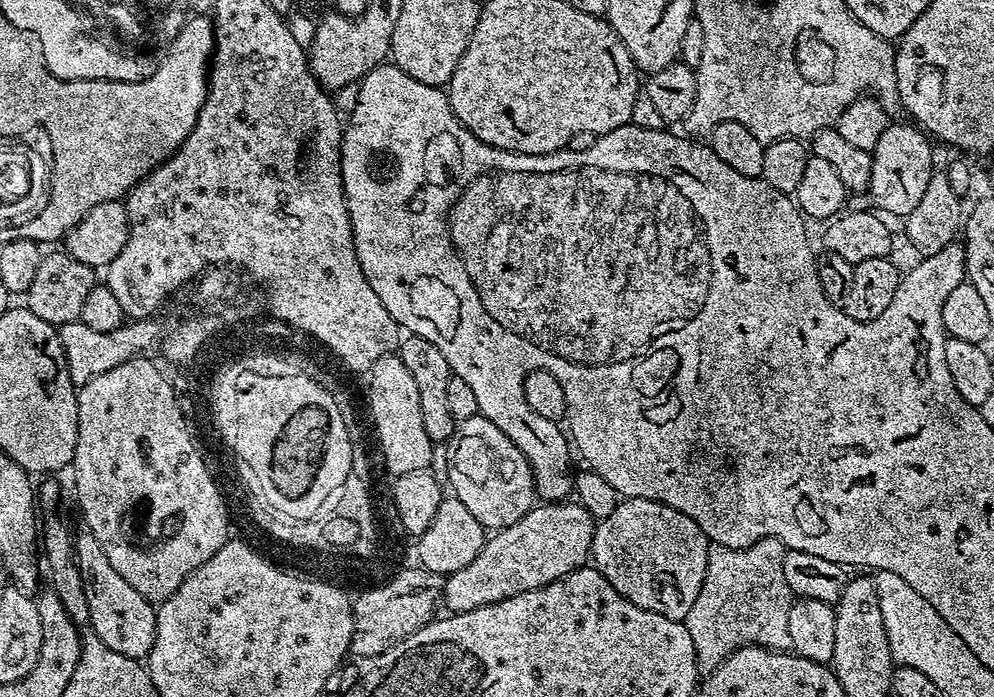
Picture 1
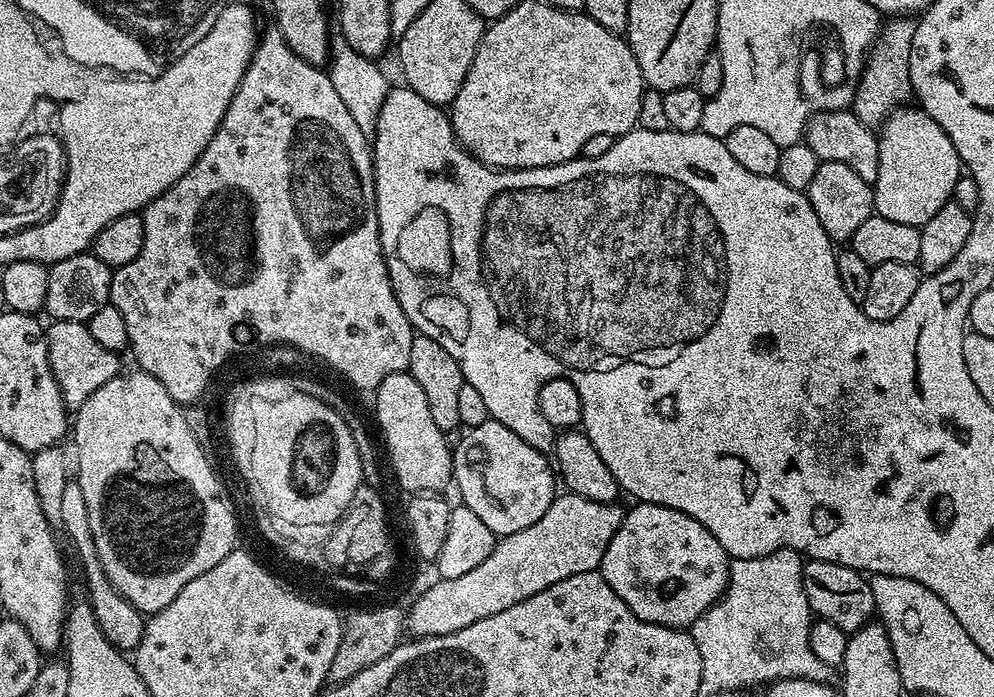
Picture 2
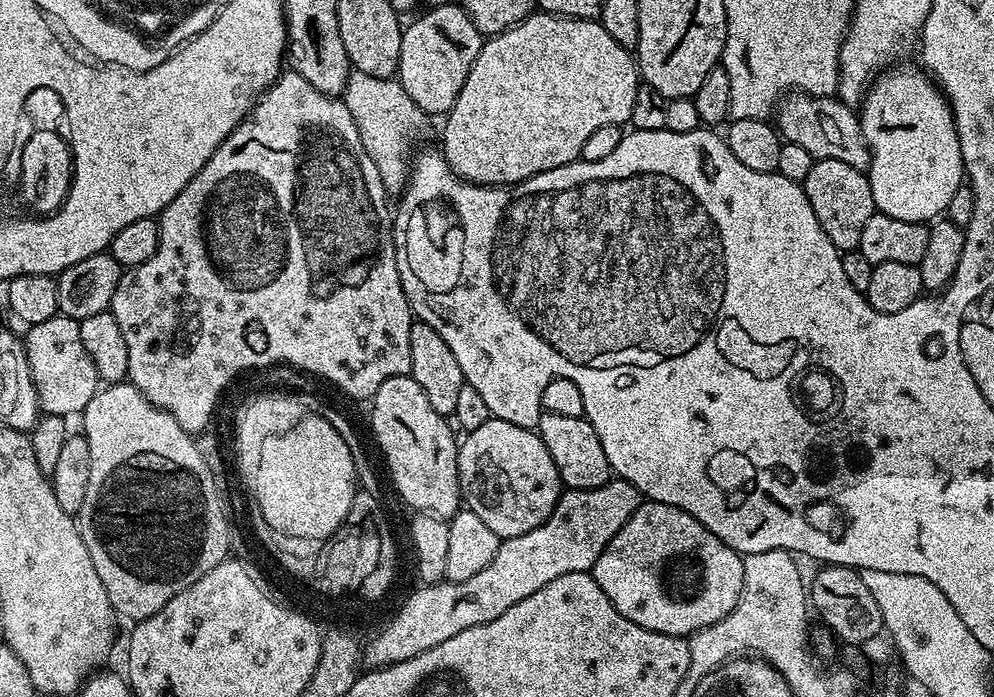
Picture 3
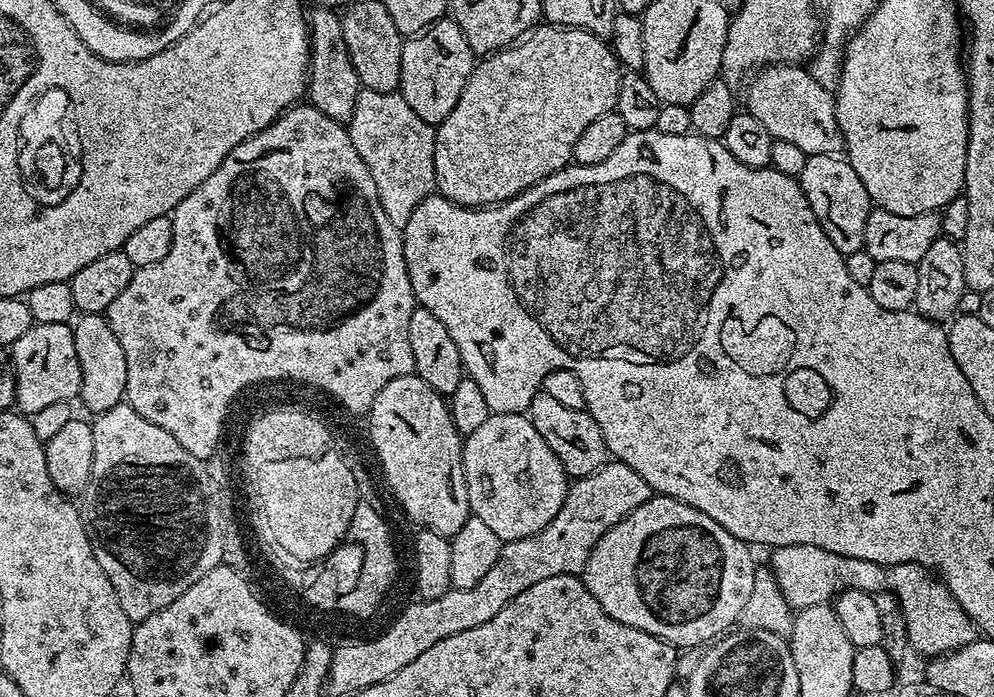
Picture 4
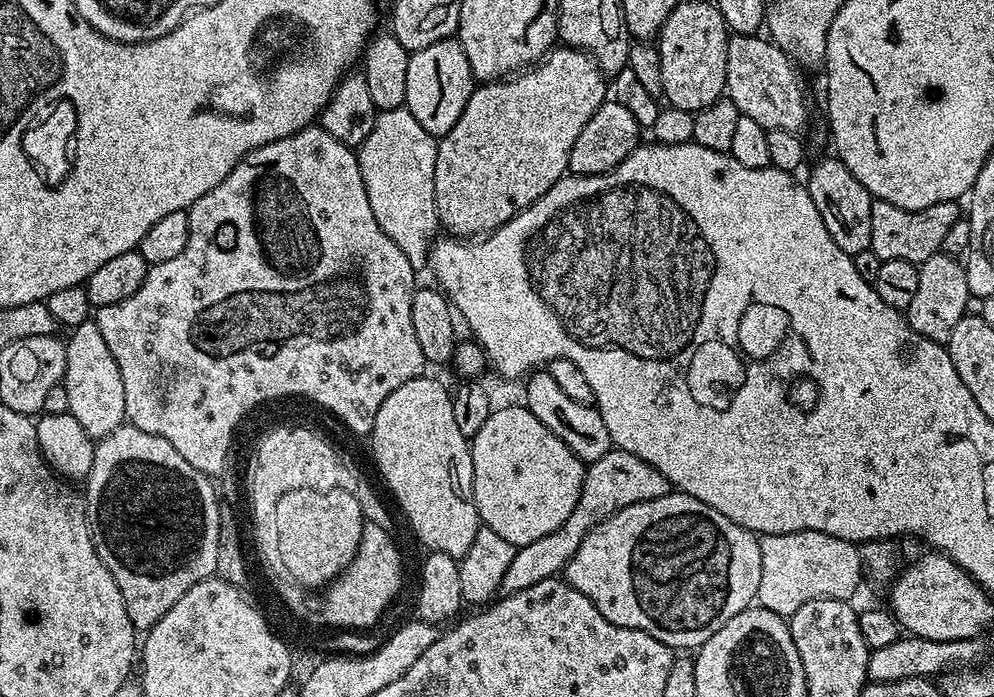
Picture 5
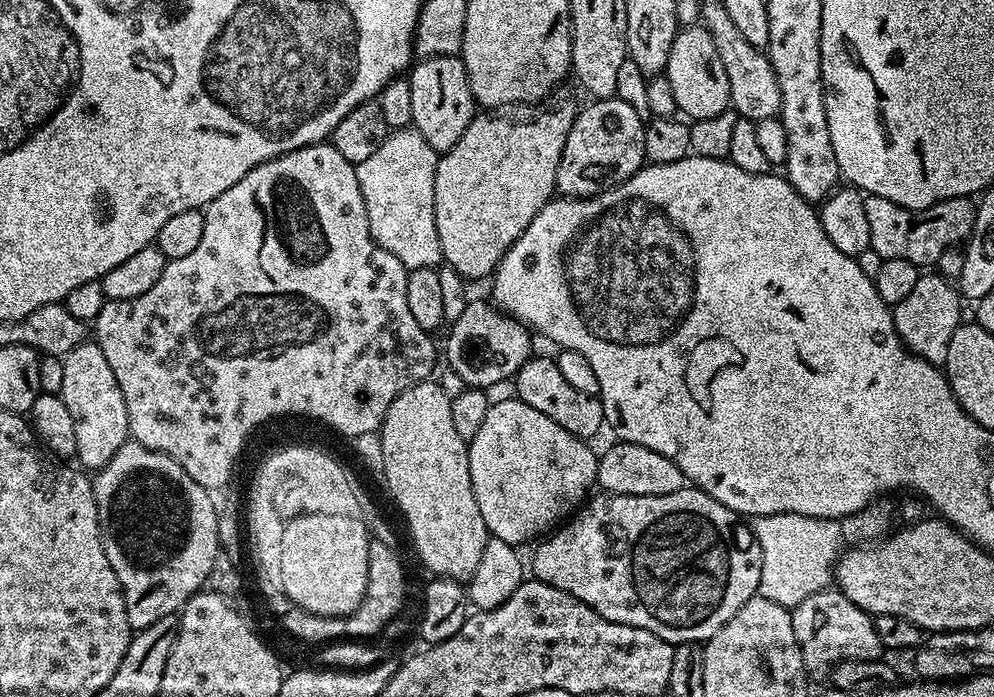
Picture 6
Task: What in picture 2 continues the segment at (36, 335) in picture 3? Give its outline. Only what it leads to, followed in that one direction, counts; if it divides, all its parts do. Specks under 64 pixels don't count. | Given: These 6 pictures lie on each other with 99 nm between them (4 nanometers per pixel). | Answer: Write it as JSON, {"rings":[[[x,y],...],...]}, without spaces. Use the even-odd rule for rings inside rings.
{"rings":[[[52,320],[47,325],[46,335],[48,360],[52,364],[52,373],[58,382],[64,403],[69,409],[81,408],[86,398],[90,398],[90,394],[98,390],[98,386],[106,386],[110,378],[121,375],[121,357],[117,353],[106,350],[106,346],[101,346],[91,336],[87,323]]]}

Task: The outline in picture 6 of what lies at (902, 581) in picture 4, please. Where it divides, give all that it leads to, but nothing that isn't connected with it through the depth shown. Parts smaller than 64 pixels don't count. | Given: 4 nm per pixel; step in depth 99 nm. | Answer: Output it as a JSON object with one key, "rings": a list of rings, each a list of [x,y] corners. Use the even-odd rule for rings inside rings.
{"rings":[[[787,512],[755,517],[750,527],[762,550],[762,578],[758,593],[762,598],[791,610],[802,602],[802,598],[810,598],[810,594],[833,583],[834,561],[846,544],[839,520]]]}

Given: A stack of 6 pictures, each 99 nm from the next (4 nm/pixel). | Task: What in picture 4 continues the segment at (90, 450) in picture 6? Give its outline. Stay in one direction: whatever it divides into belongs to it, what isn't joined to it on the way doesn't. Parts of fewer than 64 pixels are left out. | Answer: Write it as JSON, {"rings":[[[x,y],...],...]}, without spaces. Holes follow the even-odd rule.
{"rings":[[[85,312],[77,315],[72,324],[72,333],[74,350],[78,354],[78,366],[82,366],[79,403],[84,403],[92,414],[110,410],[125,399],[126,354],[122,354],[122,345],[118,343],[114,330],[110,330],[107,315],[99,312]]]}

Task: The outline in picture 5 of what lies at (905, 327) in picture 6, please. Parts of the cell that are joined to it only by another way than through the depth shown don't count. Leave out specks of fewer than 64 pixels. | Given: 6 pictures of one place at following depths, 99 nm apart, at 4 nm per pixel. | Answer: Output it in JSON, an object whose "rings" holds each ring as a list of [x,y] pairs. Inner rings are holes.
{"rings":[[[938,251],[926,258],[919,269],[918,290],[906,310],[906,323],[912,332],[931,340],[947,342],[950,334],[954,334],[954,326],[958,326],[960,319],[969,311],[970,281],[967,267],[957,257]]]}

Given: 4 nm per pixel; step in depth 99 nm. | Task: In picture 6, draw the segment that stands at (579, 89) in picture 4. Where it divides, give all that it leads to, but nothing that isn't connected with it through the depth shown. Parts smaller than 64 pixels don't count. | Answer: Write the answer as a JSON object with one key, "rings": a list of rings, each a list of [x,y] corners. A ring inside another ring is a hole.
{"rings":[[[556,104],[529,120],[511,120],[504,114],[477,114],[473,116],[470,126],[466,126],[466,134],[458,138],[458,142],[448,152],[443,153],[436,162],[436,177],[434,178],[434,210],[436,211],[436,225],[438,226],[438,242],[443,263],[449,264],[460,276],[469,276],[472,280],[480,280],[483,276],[491,277],[500,260],[510,250],[510,246],[534,222],[538,210],[546,206],[549,200],[557,195],[556,179],[558,178],[558,162],[562,158],[562,150],[566,146],[566,134],[570,134],[570,126],[574,122],[578,108],[572,104]]]}

